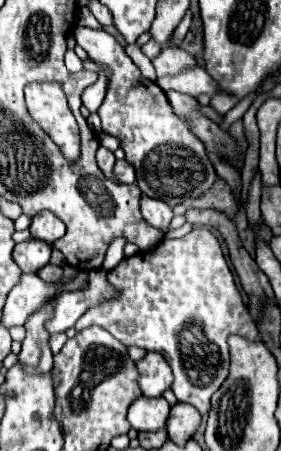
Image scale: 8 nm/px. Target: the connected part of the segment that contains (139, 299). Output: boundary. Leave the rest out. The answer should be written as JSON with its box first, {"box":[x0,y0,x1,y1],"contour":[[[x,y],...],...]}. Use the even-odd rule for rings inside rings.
{"box":[74,228,260,414],"contour":[[[194,228],[182,238],[164,238],[154,250],[124,258],[108,272],[108,280],[120,288],[122,296],[90,308],[74,328],[80,332],[98,324],[128,348],[138,346],[160,352],[174,372],[172,390],[176,398],[206,414],[210,410],[210,396],[228,376],[230,358],[226,338],[240,334],[260,342],[256,324],[234,286],[234,276],[216,236],[206,228]],[[184,328],[192,330],[192,346],[180,346]]]}

